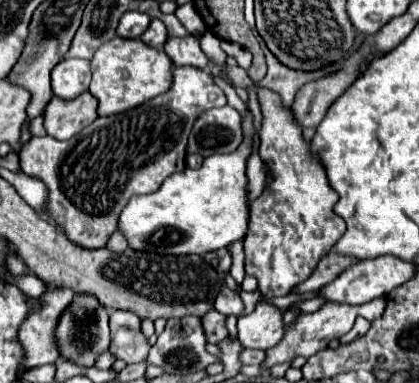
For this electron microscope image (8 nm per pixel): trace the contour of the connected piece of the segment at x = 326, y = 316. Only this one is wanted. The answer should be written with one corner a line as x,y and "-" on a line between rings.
374,299
374,301
368,301
368,303
364,303
364,305
334,305
332,301
328,301
328,303
326,303
322,309
318,309
316,313
300,315
298,321
286,329
284,339
282,339
276,347
272,347
272,349
266,351
268,355
266,355
264,367
272,367
272,365
276,365
276,363
292,361
292,359
298,357
298,355
310,357
310,355
314,355
314,353
326,349
332,339
340,339
342,335
346,335
346,333
352,329
356,317
364,317
364,319
368,319
368,321
374,321
374,319
382,317
384,309
386,309
386,299

